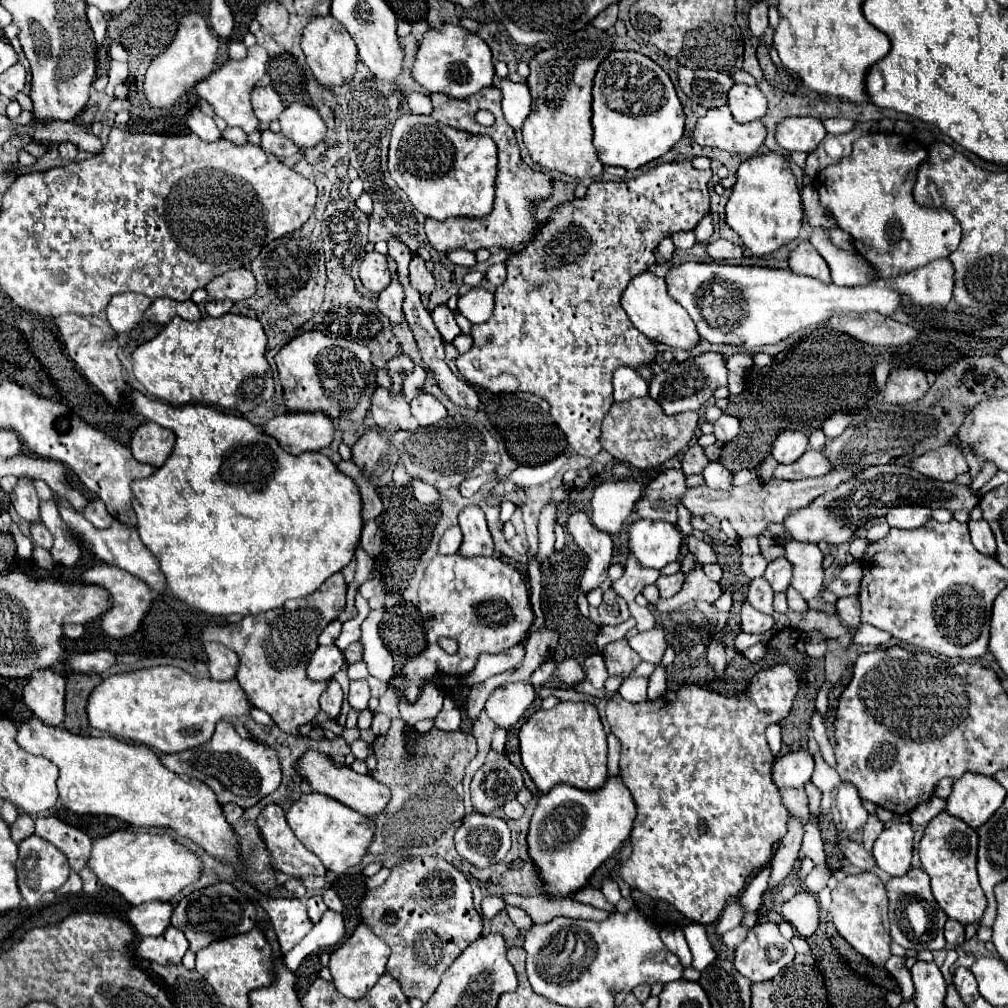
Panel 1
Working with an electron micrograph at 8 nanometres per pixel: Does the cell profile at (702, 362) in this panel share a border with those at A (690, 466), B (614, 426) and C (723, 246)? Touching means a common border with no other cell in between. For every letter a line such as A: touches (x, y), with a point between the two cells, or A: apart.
A: apart
B: touches (664, 411)
C: apart

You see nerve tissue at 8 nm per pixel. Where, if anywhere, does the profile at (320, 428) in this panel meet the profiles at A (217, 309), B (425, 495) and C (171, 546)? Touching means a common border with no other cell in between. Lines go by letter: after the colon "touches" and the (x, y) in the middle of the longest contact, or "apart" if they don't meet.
A: apart
B: apart
C: touches (284, 447)

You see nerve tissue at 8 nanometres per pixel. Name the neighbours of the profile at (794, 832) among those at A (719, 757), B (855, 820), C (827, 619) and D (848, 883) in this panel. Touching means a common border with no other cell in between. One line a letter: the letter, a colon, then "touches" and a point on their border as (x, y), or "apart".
A: touches (780, 840)
B: apart
C: apart
D: apart

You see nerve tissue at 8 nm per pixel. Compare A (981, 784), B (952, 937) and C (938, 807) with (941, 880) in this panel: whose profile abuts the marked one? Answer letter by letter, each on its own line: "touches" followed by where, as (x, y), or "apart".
A: touches (961, 819)
B: touches (957, 920)
C: touches (935, 816)

